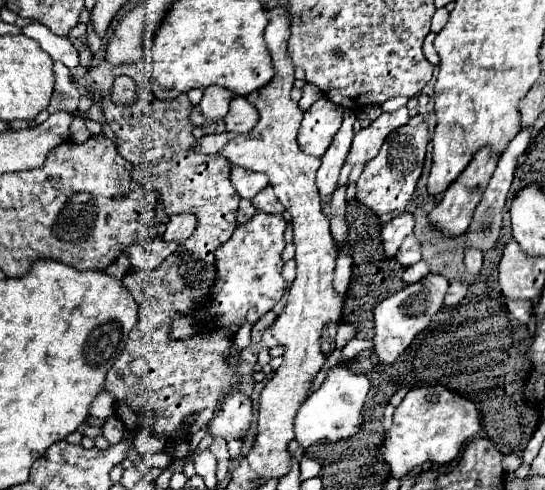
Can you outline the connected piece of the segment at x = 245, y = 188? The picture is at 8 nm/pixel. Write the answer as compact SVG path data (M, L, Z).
M232 165L230 181L234 183L234 189L238 191L238 195L242 199L248 199L248 201L252 201L252 197L256 193L260 193L268 185L268 177L266 175L254 173L254 171L248 171L248 169L242 169L238 165Z

